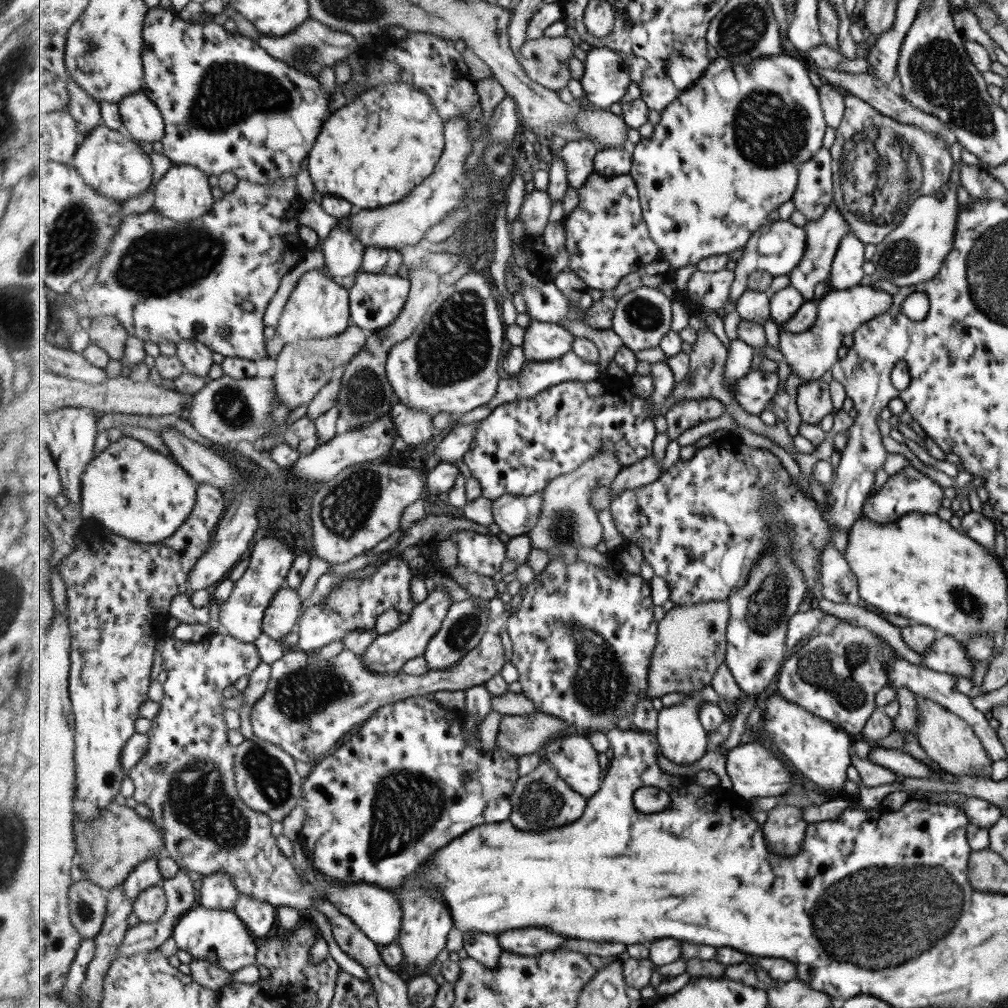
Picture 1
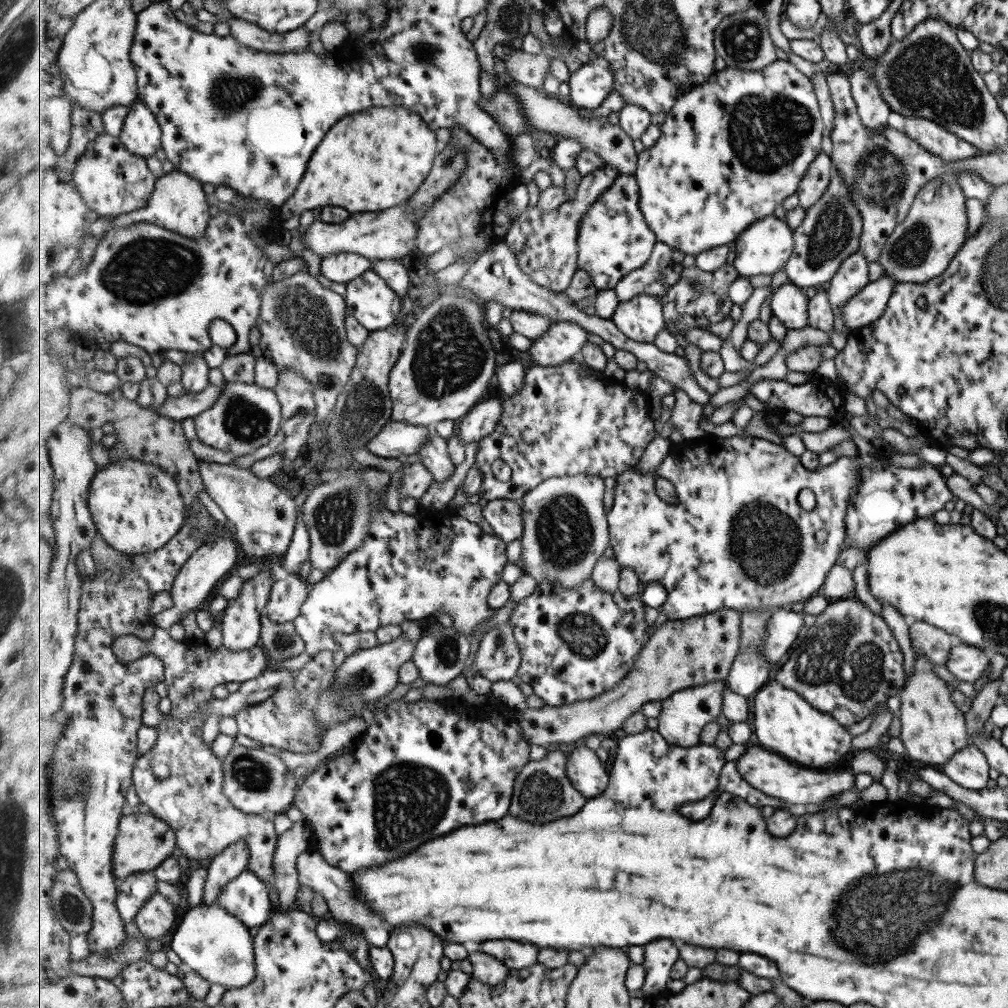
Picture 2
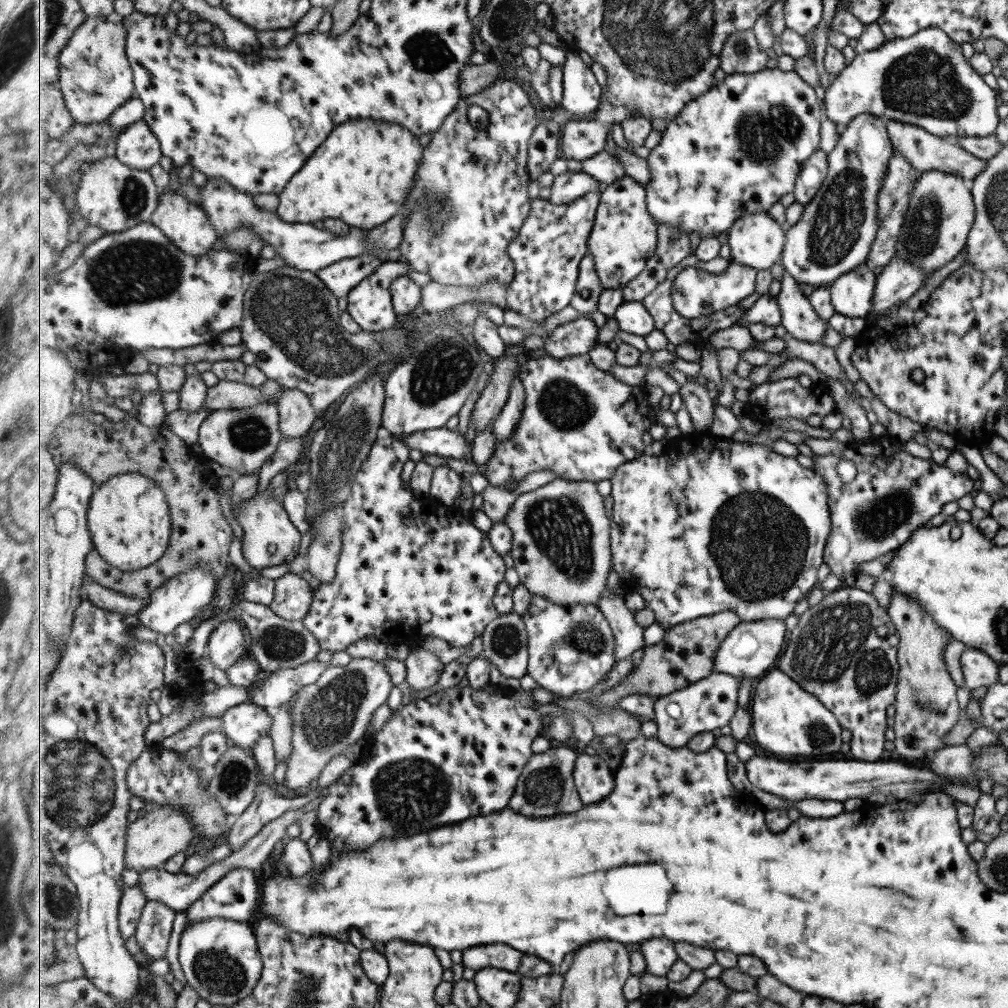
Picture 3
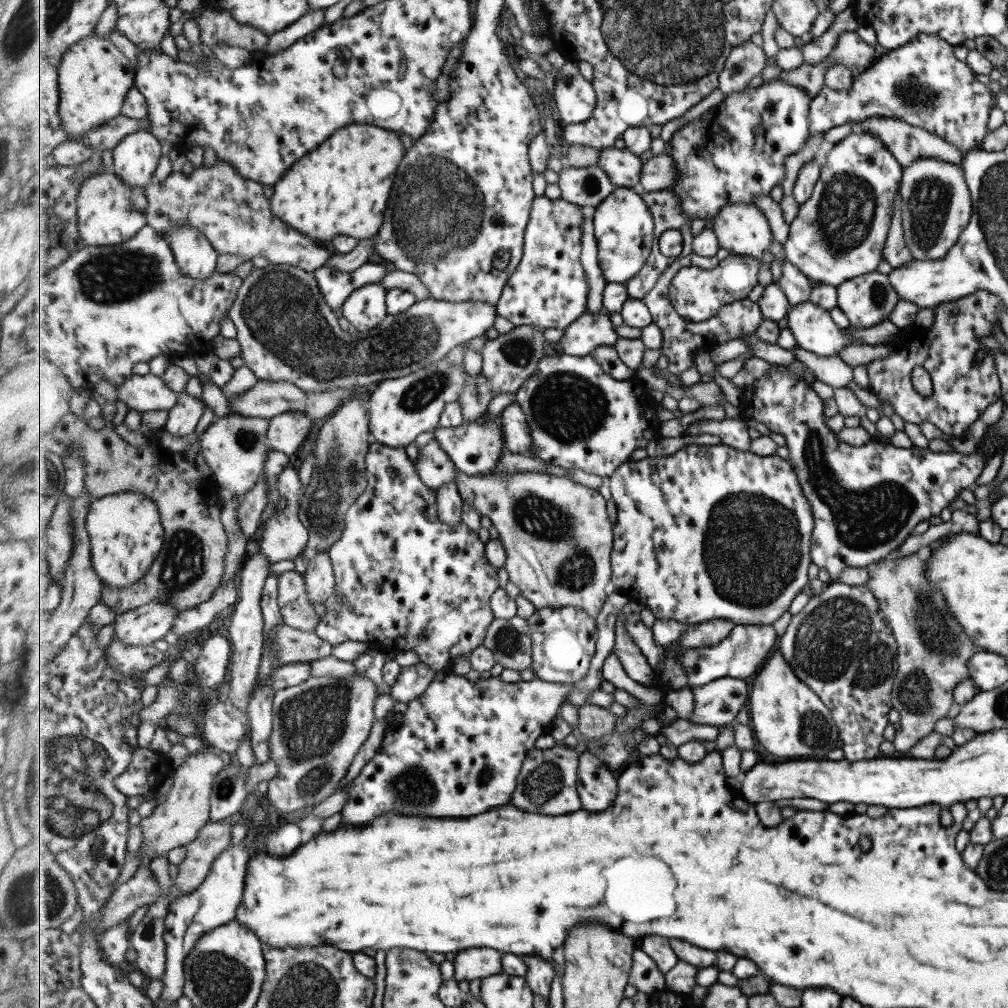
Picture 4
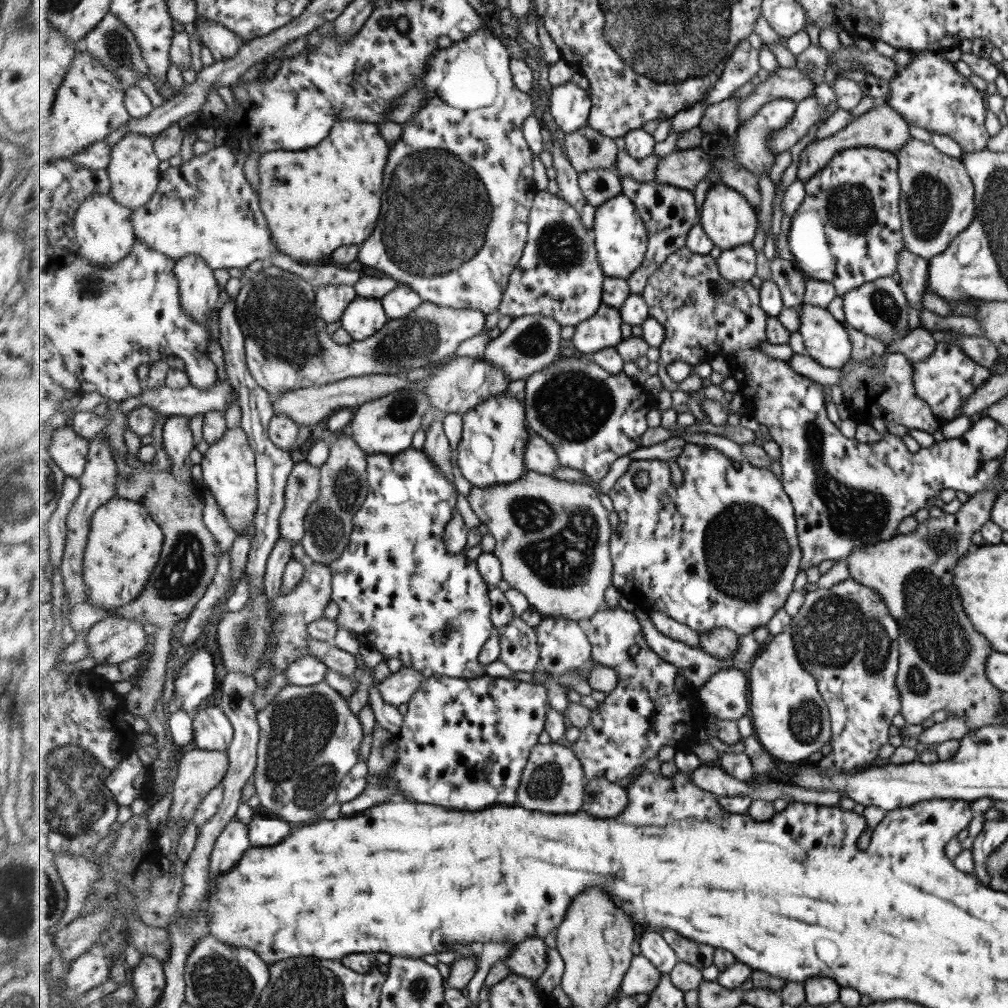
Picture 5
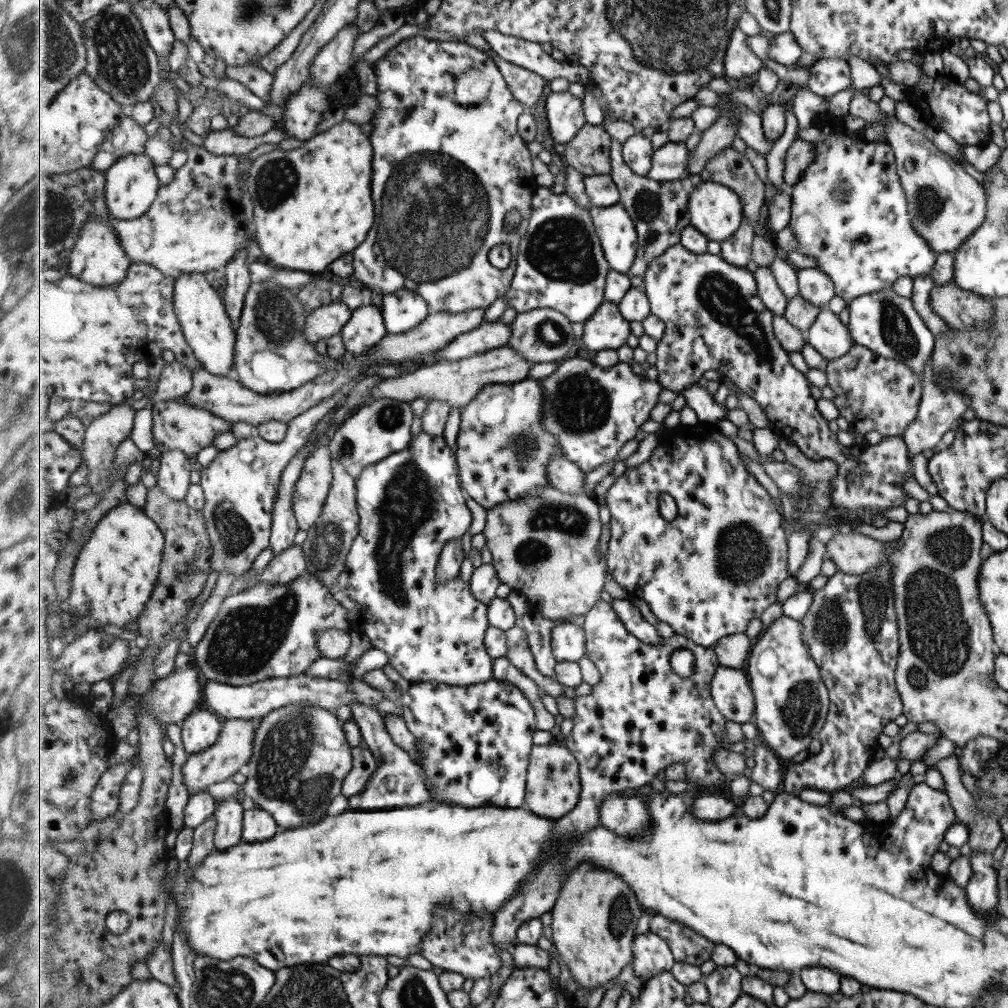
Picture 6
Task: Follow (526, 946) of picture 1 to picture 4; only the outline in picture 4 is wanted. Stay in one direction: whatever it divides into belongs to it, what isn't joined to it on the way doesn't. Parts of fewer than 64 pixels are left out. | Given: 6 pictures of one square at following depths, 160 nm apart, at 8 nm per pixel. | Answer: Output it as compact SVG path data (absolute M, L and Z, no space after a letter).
M481 947L462 950L456 954L453 964L455 975L453 978L461 980L475 980L487 978L502 973L503 952L493 948Z

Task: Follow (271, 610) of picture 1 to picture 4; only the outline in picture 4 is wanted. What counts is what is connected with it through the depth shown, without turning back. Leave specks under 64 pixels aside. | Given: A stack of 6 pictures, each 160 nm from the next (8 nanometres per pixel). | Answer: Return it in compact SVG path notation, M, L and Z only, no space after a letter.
M293 569L281 574L279 580L278 603L284 622L299 630L315 631L320 617L310 602L304 574Z

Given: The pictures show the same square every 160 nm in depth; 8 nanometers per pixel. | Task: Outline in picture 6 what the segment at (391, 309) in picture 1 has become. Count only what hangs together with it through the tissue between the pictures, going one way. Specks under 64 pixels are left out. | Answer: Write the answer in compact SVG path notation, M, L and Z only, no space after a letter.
M378 301L368 302L353 311L351 320L340 334L349 354L365 355L379 345L381 339L388 335L384 315Z

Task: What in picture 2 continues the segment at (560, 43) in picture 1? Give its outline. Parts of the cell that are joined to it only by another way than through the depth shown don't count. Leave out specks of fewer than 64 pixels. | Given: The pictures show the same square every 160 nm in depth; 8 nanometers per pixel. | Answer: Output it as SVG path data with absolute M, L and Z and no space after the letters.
M521 49L508 54L505 66L517 83L533 88L541 88L549 72L553 75L552 58L545 53L529 54Z

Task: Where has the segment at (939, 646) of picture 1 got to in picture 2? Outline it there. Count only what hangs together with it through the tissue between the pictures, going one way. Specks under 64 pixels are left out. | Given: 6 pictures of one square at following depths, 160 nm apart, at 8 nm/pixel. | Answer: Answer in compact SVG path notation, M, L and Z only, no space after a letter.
M957 641L950 648L946 668L957 680L978 685L981 674L989 665L989 654L976 646Z

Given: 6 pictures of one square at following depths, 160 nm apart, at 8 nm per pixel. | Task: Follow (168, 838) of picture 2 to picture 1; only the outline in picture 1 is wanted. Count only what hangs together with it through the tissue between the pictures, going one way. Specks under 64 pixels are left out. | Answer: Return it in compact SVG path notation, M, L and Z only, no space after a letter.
M117 802L102 810L102 815L95 821L81 821L76 816L74 824L78 863L76 868L82 877L108 889L124 884L133 869L152 856L165 854L164 834L161 828L150 819L141 818L134 809L119 806Z

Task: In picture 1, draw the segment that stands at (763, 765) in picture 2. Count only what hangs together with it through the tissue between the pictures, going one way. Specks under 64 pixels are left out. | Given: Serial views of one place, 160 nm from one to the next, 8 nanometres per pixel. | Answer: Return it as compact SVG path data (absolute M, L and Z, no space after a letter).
M745 743L733 748L727 759L727 774L732 780L732 790L745 801L755 797L781 797L793 789L793 776L787 766L773 754L773 750L759 743Z

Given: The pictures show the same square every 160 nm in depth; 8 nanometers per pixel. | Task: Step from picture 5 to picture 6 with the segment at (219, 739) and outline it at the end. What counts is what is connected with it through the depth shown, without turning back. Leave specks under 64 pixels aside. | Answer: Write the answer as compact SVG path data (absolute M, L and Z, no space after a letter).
M207 708L191 713L181 724L181 738L187 755L196 755L216 744L225 718Z

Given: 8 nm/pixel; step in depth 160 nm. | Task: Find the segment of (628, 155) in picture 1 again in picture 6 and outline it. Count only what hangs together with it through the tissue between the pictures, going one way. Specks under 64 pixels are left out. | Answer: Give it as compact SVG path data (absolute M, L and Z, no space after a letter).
M549 186L537 189L528 232L516 259L516 274L505 302L517 313L553 309L565 314L570 322L586 324L607 302L605 288L613 268L605 256L591 211L570 194L555 194Z

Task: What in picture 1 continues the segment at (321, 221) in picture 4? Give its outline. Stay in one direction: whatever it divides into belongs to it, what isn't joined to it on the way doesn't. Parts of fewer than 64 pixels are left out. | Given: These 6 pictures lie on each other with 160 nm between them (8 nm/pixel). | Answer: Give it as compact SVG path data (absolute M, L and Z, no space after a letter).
M405 81L381 83L377 85L377 87L367 89L367 91L361 93L355 101L348 102L328 117L328 120L324 124L324 129L321 131L310 156L307 158L308 170L314 184L316 195L319 195L320 197L325 194L340 196L351 202L351 204L354 204L356 210L378 209L399 202L402 198L407 197L408 194L411 193L413 189L417 188L417 186L419 186L426 178L429 178L436 169L437 163L440 161L445 147L446 123L444 122L444 119L441 118L440 111L437 110L436 106L432 103L432 98L430 98L424 90L419 90L413 86L413 83L405 83Z

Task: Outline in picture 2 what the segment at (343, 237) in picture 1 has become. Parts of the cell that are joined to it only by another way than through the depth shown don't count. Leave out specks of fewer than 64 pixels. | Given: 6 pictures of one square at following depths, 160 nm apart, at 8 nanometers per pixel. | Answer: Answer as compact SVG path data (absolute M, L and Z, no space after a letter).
M350 252L330 254L321 260L323 277L345 286L372 268L372 259Z

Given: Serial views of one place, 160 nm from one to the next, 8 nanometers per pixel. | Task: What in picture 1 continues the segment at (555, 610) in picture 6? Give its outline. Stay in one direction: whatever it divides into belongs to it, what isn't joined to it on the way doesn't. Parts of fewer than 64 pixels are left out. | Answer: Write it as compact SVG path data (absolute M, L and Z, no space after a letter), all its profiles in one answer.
M602 450L591 460L572 473L562 474L542 490L544 503L537 524L528 532L532 548L546 550L550 559L563 557L567 563L579 561L584 546L595 548L603 540L603 524L599 511L593 508L593 490L603 486L611 487L616 476L625 468L620 464L617 450Z

